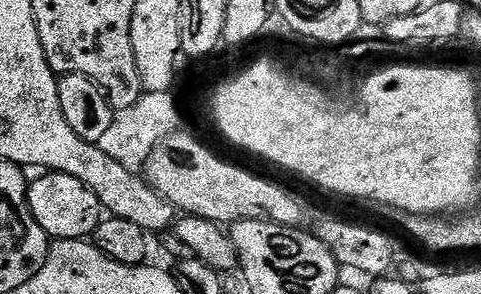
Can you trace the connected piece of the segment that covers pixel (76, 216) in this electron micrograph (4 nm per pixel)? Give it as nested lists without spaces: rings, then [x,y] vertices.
[[[47,170],[36,176],[39,177],[28,183],[27,201],[37,226],[45,230],[47,237],[52,241],[87,240],[94,237],[95,227],[105,216],[105,209],[100,204],[97,194],[93,194],[93,190],[85,186],[85,182],[64,172]]]

